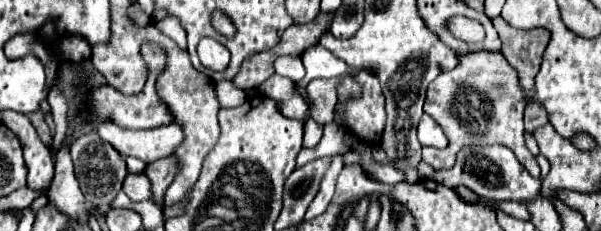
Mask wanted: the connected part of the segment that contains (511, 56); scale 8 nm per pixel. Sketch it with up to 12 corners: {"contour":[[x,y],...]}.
{"contour":[[501,16],[492,20],[501,54],[533,88],[547,30],[517,30]]}

